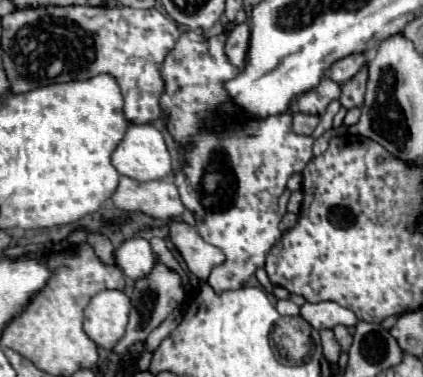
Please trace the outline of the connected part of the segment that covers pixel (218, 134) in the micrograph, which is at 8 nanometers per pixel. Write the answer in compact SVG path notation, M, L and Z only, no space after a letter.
M185 31L179 41L175 43L175 49L167 55L167 59L161 65L161 77L165 81L165 93L161 95L161 107L169 115L169 131L179 143L185 165L177 173L177 189L181 193L183 205L195 215L197 219L197 233L203 237L203 241L219 247L225 253L225 263L215 267L207 279L207 283L217 291L229 291L239 289L249 283L253 273L263 267L265 255L273 243L281 237L279 231L279 213L277 213L277 199L285 191L285 183L293 173L301 173L305 165L313 157L313 137L305 135L293 135L291 131L291 113L277 115L273 119L261 119L261 121L249 121L249 123L233 123L221 125L217 119L217 113L225 113L227 117L237 115L237 109L229 103L229 97L225 95L223 81L237 75L239 69L229 65L223 45L225 35L205 39L195 31Z

